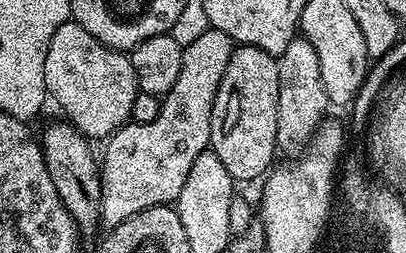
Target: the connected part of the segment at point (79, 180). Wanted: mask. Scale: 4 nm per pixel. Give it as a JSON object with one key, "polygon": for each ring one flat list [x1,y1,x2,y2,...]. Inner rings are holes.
{"polygon":[[68,120,53,122,42,134,41,157,45,159,45,167,51,176,51,184,55,184,55,192,67,208,71,220,77,225,82,235,93,234,101,222,101,168,99,158,93,155,90,139,80,134]]}

